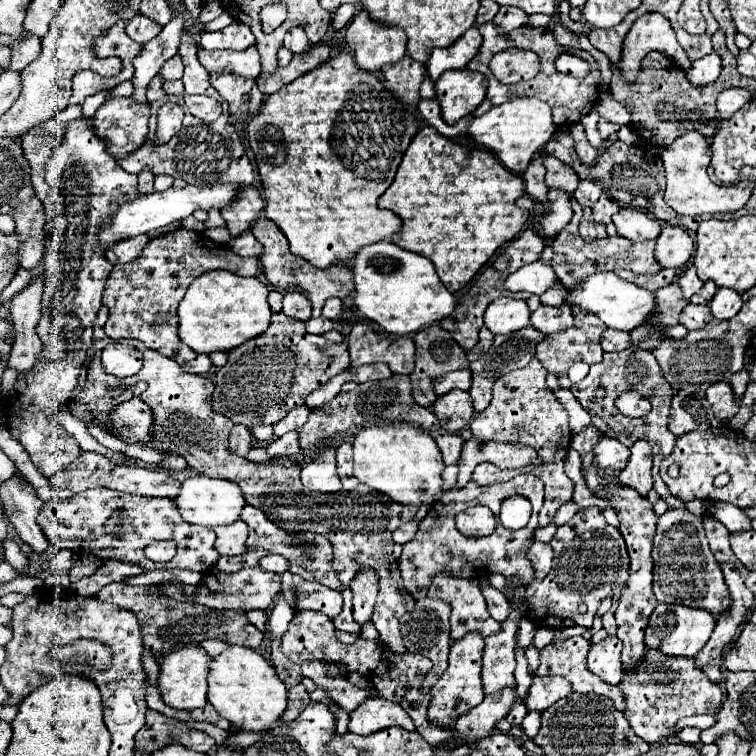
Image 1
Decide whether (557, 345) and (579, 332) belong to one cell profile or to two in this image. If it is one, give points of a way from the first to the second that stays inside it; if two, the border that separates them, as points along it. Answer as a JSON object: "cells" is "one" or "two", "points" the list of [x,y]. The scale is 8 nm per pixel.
{"cells":"one","points":[[568,335]]}

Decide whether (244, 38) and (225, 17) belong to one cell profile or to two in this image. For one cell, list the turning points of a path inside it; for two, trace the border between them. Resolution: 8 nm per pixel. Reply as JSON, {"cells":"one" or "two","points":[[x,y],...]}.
{"cells":"two","points":[[204,31],[219,32],[219,30],[223,30],[223,28],[229,26],[229,24],[231,24],[231,22],[233,22],[233,20],[235,19]]}

